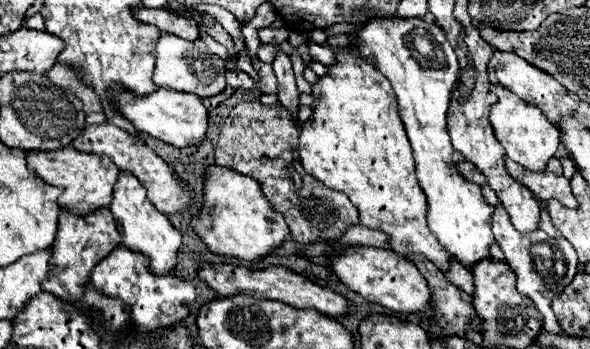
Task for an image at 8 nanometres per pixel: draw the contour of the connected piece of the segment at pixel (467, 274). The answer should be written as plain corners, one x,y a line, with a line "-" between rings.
453,256
450,258
450,264
450,269
444,272
447,280
472,297
474,286
471,270
462,266

